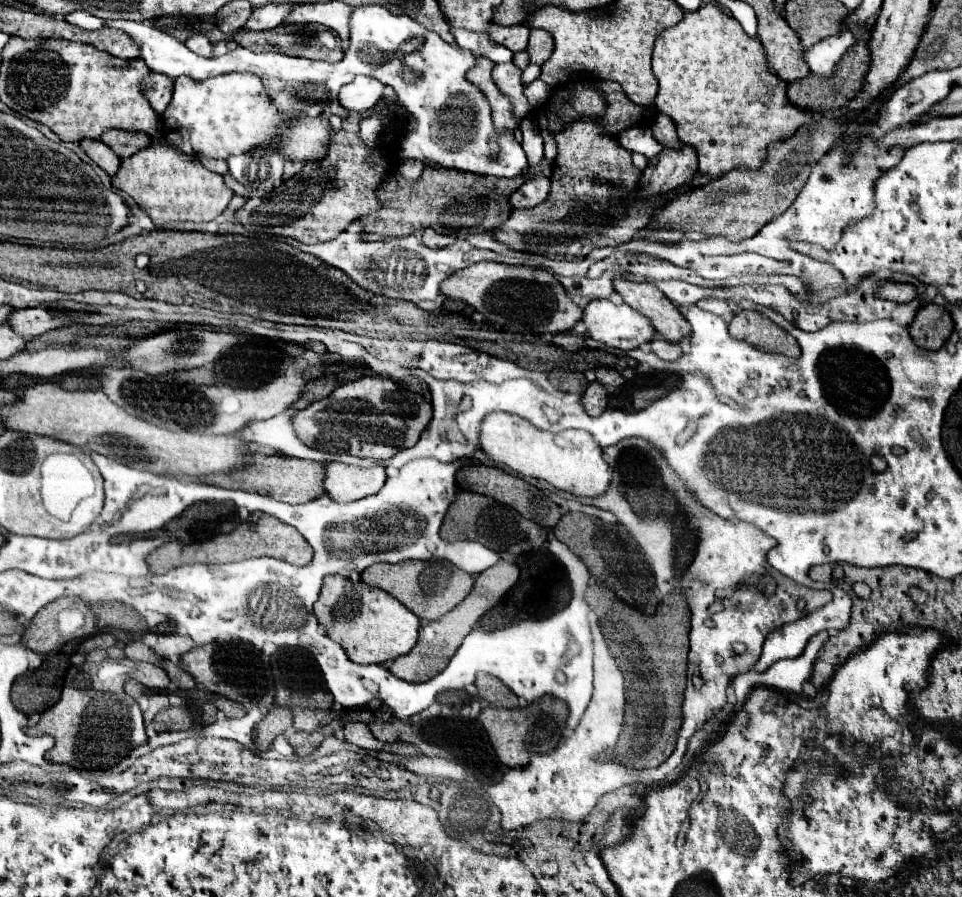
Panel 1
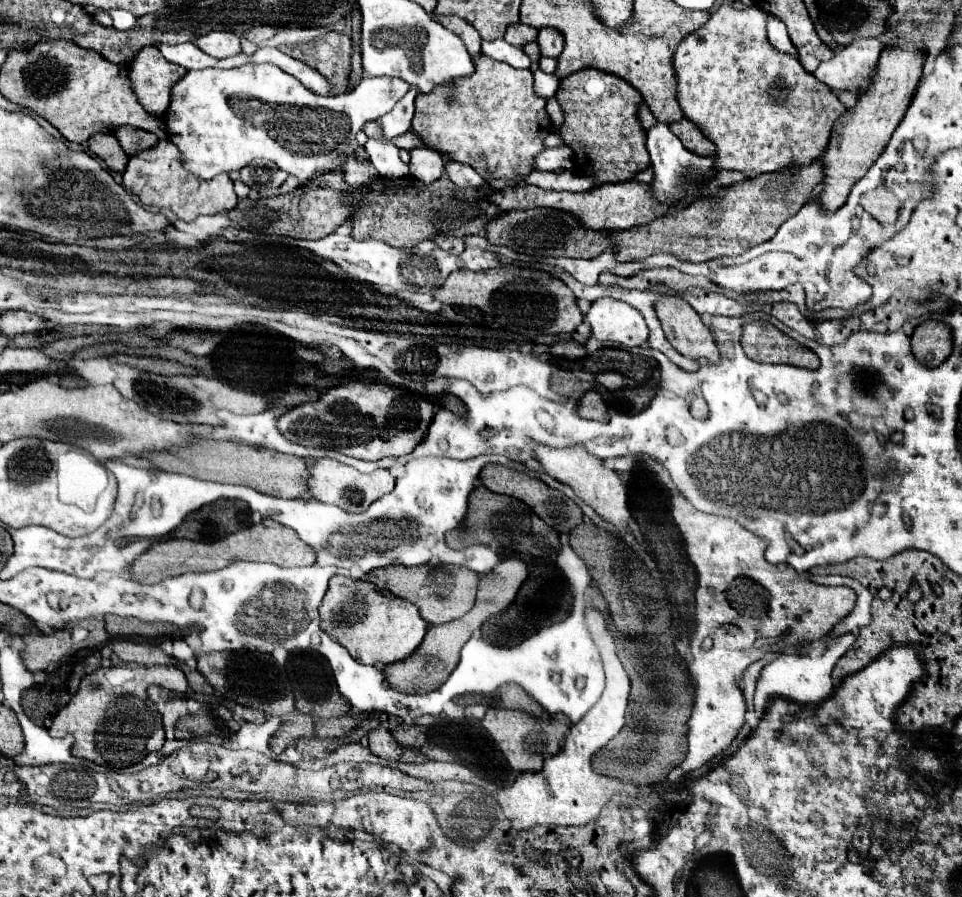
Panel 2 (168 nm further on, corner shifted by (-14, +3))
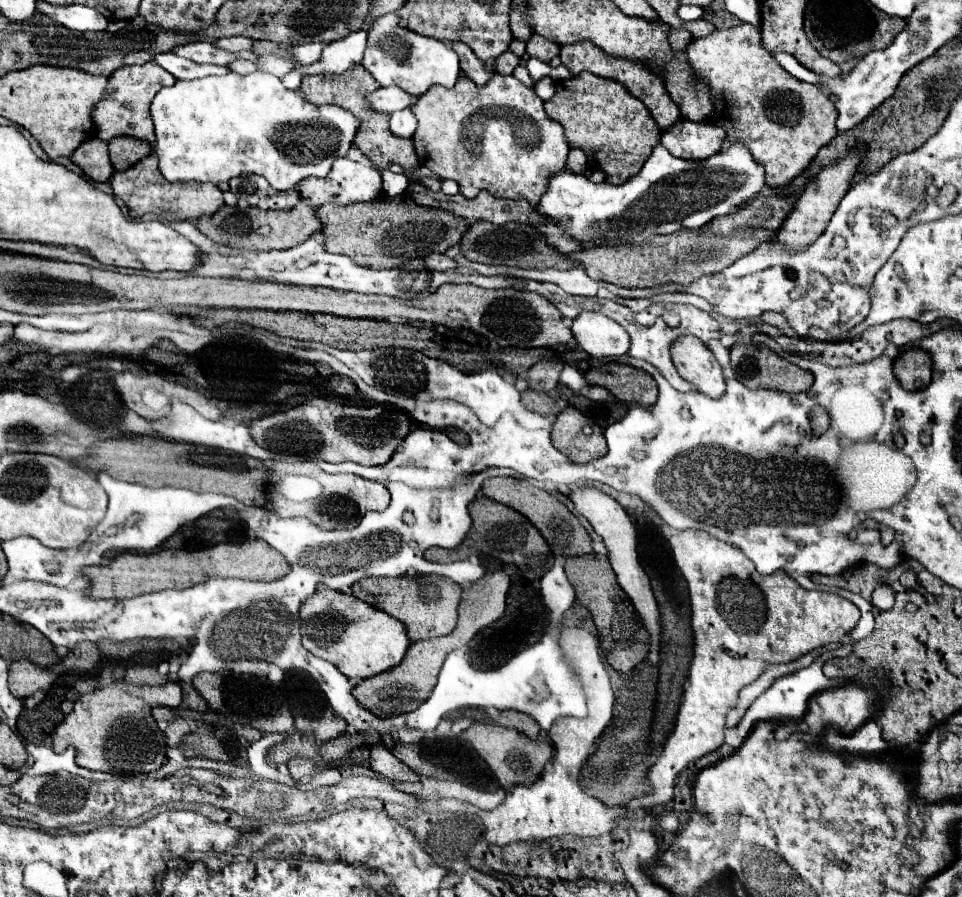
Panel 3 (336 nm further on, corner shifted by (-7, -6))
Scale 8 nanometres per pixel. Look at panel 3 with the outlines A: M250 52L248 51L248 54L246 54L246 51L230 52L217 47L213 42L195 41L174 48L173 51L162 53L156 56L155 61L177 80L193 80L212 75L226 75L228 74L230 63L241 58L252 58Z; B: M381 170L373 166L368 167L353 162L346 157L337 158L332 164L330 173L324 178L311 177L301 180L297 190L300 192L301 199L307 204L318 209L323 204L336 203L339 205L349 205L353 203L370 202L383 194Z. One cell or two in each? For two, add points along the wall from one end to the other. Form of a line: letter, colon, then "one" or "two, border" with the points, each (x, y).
A: two, border (172, 51), (197, 63), (228, 66)
B: one

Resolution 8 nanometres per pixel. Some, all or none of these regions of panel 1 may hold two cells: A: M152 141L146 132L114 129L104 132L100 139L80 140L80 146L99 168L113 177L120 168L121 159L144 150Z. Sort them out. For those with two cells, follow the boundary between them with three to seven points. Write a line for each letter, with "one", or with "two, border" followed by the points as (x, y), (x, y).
A: two, border (100, 138), (110, 148), (120, 159)

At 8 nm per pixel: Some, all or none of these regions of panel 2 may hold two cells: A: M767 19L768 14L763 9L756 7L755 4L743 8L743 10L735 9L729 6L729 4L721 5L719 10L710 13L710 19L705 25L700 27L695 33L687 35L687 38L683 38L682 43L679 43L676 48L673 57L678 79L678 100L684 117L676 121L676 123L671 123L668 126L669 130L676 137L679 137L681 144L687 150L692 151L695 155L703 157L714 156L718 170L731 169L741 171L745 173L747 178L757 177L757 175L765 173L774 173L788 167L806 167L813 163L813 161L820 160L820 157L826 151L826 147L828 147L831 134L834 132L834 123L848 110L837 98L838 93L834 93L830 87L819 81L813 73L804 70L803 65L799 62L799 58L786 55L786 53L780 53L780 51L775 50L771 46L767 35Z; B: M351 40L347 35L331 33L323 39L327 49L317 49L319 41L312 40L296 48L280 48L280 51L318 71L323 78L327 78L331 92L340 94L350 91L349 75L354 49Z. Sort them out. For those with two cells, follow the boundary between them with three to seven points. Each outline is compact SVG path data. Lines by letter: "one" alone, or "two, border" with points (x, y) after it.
A: two, border (684, 117), (686, 116), (692, 120), (714, 143), (716, 146), (714, 156)
B: one

